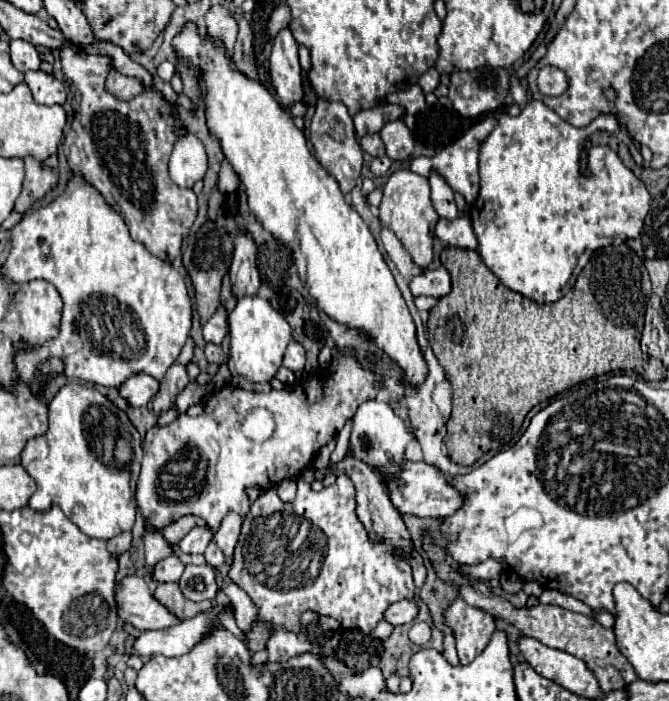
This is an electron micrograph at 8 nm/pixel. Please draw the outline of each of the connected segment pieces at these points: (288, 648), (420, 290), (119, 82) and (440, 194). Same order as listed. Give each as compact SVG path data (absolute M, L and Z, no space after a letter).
M278 627L270 631L270 637L266 641L266 651L268 651L268 661L270 663L284 663L290 657L296 657L304 651L312 651L314 647L300 635L286 631L284 627Z
M444 267L422 271L416 275L410 283L410 289L414 295L432 295L432 297L444 297L450 291L450 275Z
M110 71L108 79L106 79L106 91L110 91L114 97L118 97L122 101L130 101L136 95L140 95L144 91L144 87L140 87L140 83L136 83L136 79L128 79L126 75L120 75L118 71Z
M432 171L430 175L430 187L432 187L432 203L434 203L436 213L444 219L456 219L458 209L454 203L454 191L436 171Z

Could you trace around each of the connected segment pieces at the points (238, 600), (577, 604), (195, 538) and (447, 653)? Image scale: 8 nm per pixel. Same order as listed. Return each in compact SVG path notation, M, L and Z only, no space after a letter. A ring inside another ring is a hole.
M230 583L224 593L230 597L230 603L234 605L234 617L236 617L236 623L242 631L252 631L254 623L258 621L258 607L254 605L254 601L250 599L250 595L240 589L236 583Z
M546 589L540 597L538 597L540 603L552 603L552 605L558 605L558 607L564 607L564 609L570 609L570 611L576 611L576 613L582 613L582 615L588 615L588 617L596 617L596 611L590 609L586 603L578 601L576 597L572 595L566 595L566 593L560 593L560 591L550 591Z
M194 527L180 543L180 551L182 553L204 553L206 545L210 543L212 539L212 531L206 529L206 527Z
M446 633L444 635L444 657L452 663L452 665L456 665L456 663L460 663L458 661L458 655L456 655L456 647L454 647L454 635L452 633Z

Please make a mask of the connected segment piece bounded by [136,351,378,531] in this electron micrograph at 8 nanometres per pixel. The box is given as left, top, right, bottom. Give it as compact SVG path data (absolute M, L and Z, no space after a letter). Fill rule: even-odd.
M356 351L350 357L340 357L336 361L336 373L332 377L314 377L286 391L272 389L268 393L256 393L224 385L204 401L202 415L190 417L188 413L182 413L166 427L148 429L144 437L144 459L136 491L136 501L144 523L154 531L162 531L184 515L196 515L216 531L228 511L246 517L246 513L250 511L250 499L246 493L248 487L270 489L282 479L296 479L300 471L304 471L312 463L312 459L328 443L328 439L344 427L346 419L354 417L358 405L376 395L378 375L362 369L360 365L360 359L366 355L368 353ZM252 407L266 407L276 419L276 431L264 443L250 441L240 429L240 419L246 417ZM210 441L216 441L220 449L214 485L210 485L208 477L202 477L202 469L208 469L208 461L202 461L202 451L206 445L210 445ZM186 459L190 459L192 463L190 473L182 473L182 463L186 463Z

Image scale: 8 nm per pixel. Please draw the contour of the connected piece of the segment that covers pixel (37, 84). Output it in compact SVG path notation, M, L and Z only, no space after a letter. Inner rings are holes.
M28 71L26 79L32 91L32 97L40 105L62 105L66 101L64 85L50 73L44 71Z

